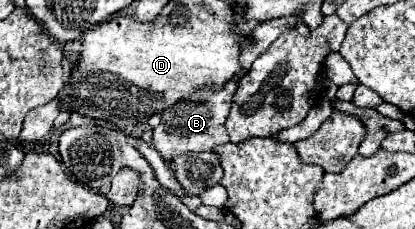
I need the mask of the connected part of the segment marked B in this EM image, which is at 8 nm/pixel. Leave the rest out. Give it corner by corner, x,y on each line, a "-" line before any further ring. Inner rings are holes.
236,77
236,81
230,81
220,93
196,93
196,97
188,97
180,101
180,105
174,105
172,109
166,109
162,113
162,121
154,129
152,141
156,151
162,155
166,163
172,163
172,159
178,155
214,151
218,145
224,145
230,141
224,121
228,117
228,109
230,109
238,79
240,77

